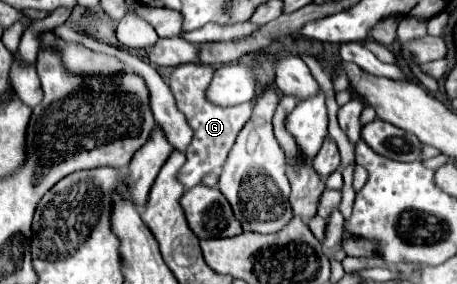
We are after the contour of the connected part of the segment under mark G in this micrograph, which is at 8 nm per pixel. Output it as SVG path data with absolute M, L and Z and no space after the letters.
M187 63L187 65L175 67L171 73L171 81L169 81L169 87L175 97L175 105L185 115L189 127L193 129L193 139L191 139L189 147L185 149L187 161L177 173L177 179L181 181L181 185L185 189L199 185L205 173L211 173L211 171L219 173L221 171L221 167L225 165L227 153L231 151L241 127L249 121L249 115L253 111L253 103L243 103L243 105L235 105L235 107L213 107L205 99L205 87L209 85L213 71L215 69L209 65Z

